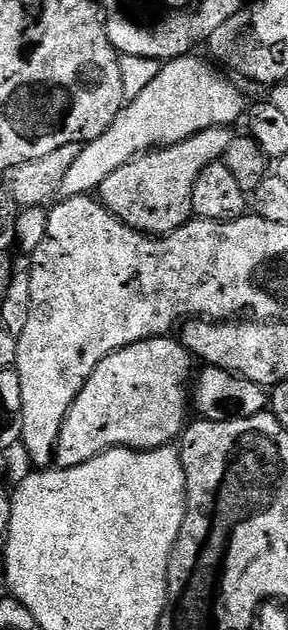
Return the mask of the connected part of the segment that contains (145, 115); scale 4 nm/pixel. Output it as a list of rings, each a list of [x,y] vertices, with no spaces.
[[[184,56],[164,61],[155,79],[132,102],[130,99],[124,105],[113,124],[109,124],[109,128],[105,128],[97,140],[86,143],[80,149],[65,180],[61,180],[60,199],[94,195],[109,172],[117,172],[121,164],[129,164],[129,160],[139,154],[189,140],[189,136],[197,136],[197,132],[205,132],[209,128],[234,127],[234,122],[244,117],[243,94],[230,82],[232,79],[222,78],[218,74],[220,71],[210,61],[202,62],[195,57]]]

